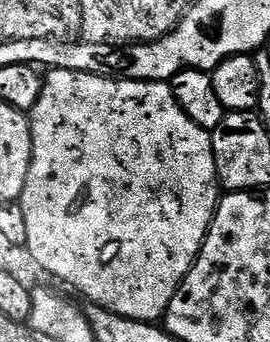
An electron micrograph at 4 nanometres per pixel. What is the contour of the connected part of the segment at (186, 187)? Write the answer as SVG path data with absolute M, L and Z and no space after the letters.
M52 72L52 77L46 78L43 86L43 91L39 96L39 101L36 102L33 108L33 132L35 135L35 151L31 159L31 170L27 176L25 183L25 191L21 198L21 206L23 205L23 214L21 220L24 225L34 227L34 225L51 225L51 238L48 239L47 245L51 248L50 262L52 274L59 277L64 277L67 281L72 281L81 292L87 295L92 302L102 305L106 309L110 309L113 313L118 313L129 320L158 322L160 318L166 314L167 309L171 306L172 299L175 298L175 292L179 289L181 284L187 278L187 272L193 267L195 260L199 257L199 252L203 250L203 244L207 239L207 232L211 230L211 221L215 218L215 209L219 206L219 199L221 196L221 182L219 180L219 172L215 166L215 152L213 151L213 143L211 142L211 133L198 125L187 114L182 106L179 105L178 99L175 97L175 90L168 82L165 81L141 81L138 79L120 79L120 81L94 81L92 77L71 77L67 73Z

